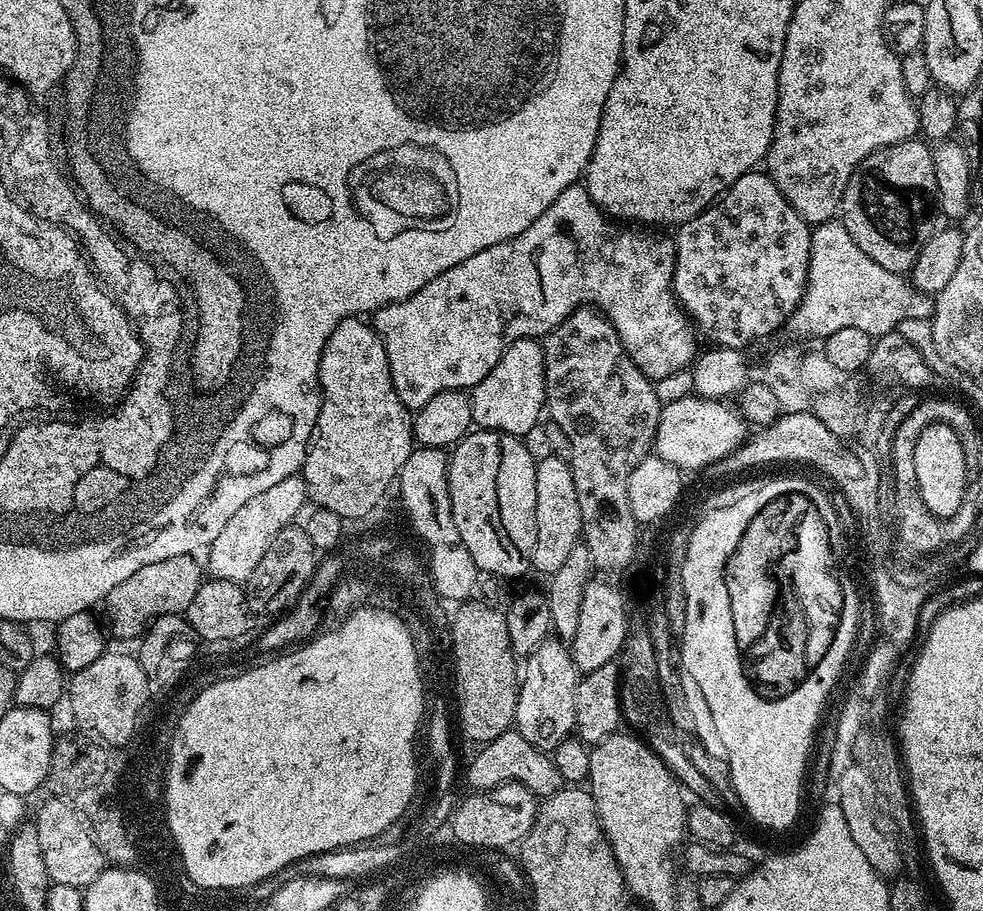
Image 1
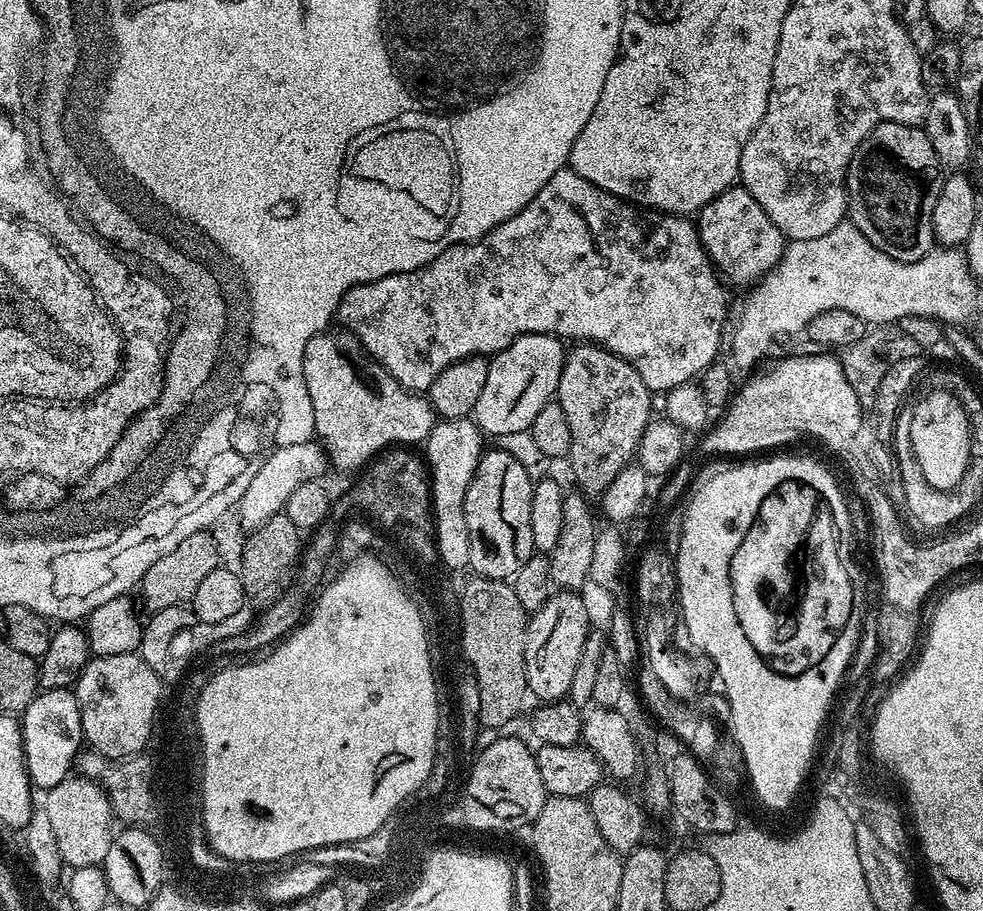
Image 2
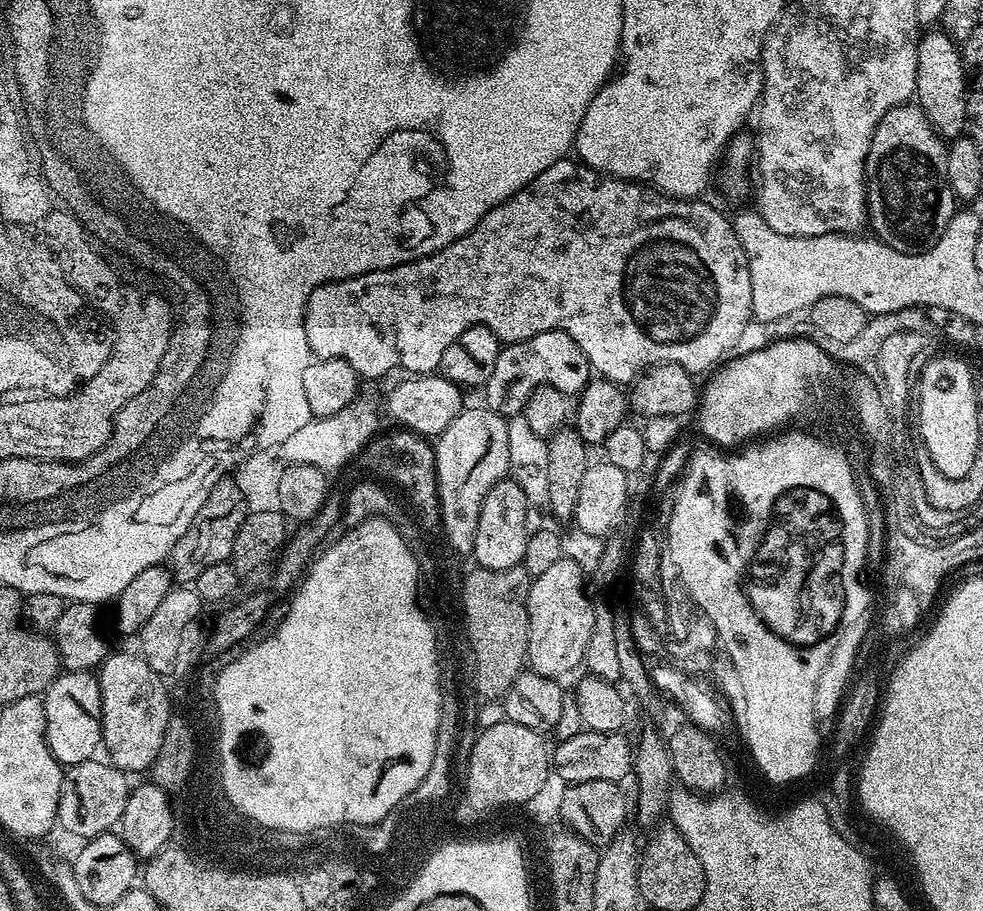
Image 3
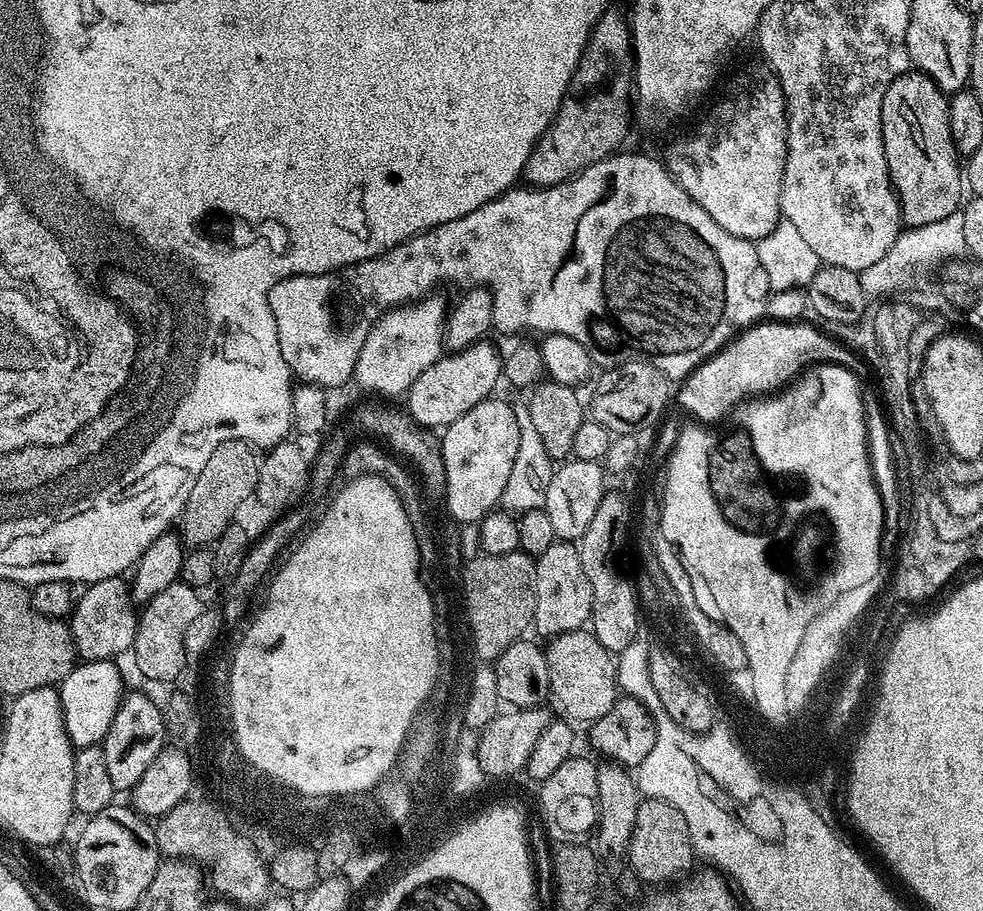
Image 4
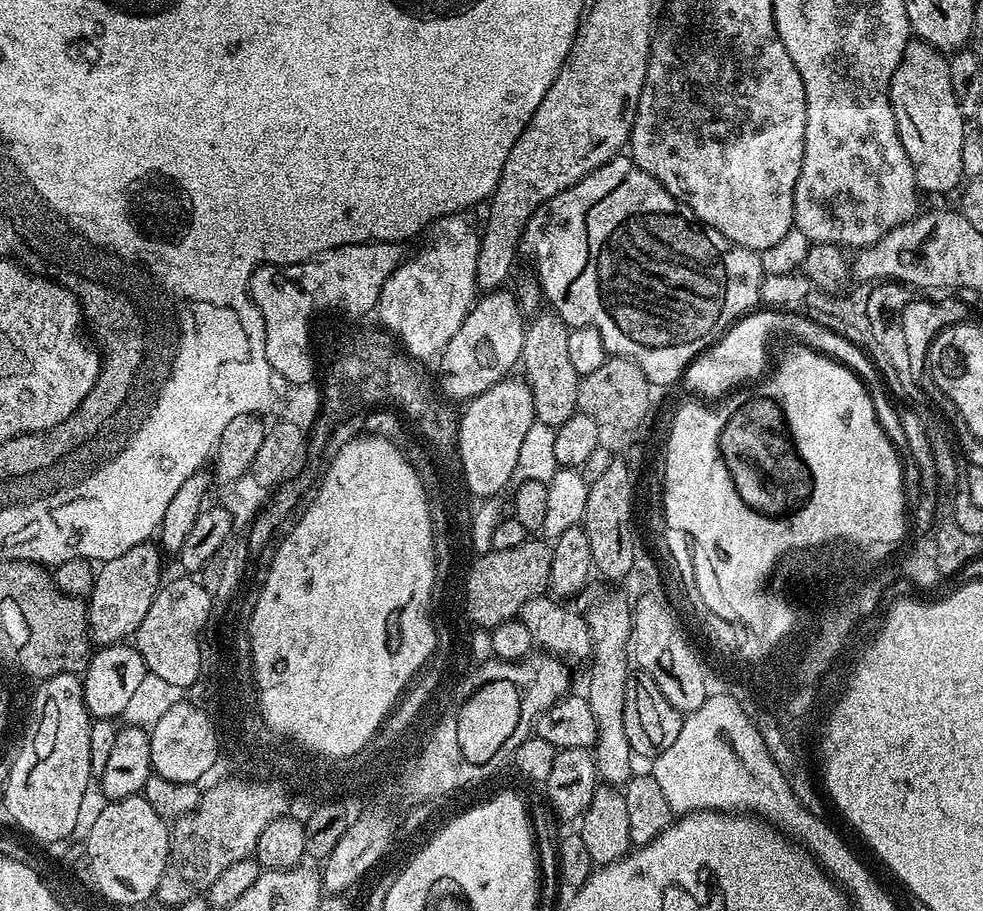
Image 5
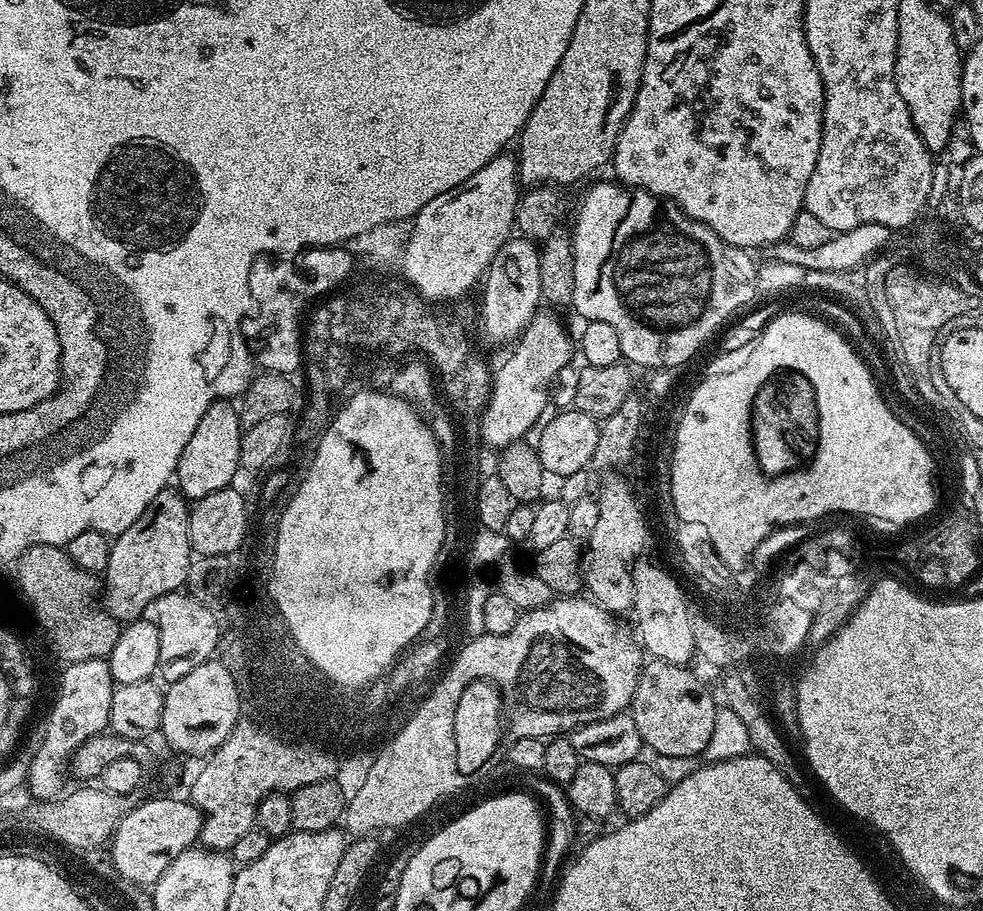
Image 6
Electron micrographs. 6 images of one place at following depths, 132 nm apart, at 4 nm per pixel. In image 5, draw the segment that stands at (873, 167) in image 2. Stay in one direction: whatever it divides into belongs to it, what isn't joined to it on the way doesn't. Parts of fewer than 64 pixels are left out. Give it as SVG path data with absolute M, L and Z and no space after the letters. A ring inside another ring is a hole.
M909 39L902 54L902 62L898 62L898 70L894 70L888 87L888 97L898 126L898 138L902 138L902 150L906 150L906 158L910 158L910 166L914 166L916 186L921 193L955 193L965 179L962 170L962 142L966 131L966 117L958 106L958 98L954 98L954 86L950 86L948 62L949 57L945 53L930 46L925 40Z

